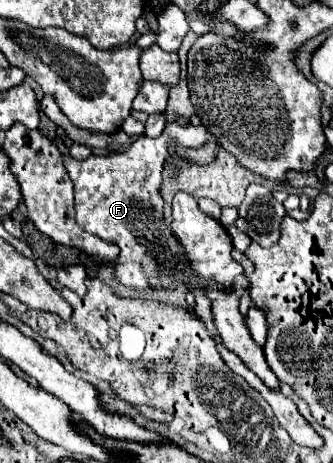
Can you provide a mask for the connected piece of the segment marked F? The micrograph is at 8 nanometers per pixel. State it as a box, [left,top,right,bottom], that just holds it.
[62,123,212,293]

